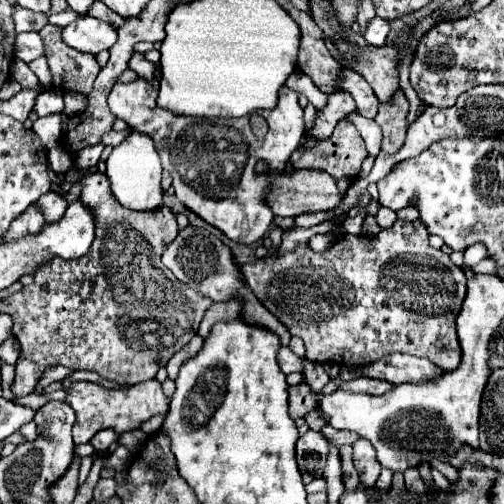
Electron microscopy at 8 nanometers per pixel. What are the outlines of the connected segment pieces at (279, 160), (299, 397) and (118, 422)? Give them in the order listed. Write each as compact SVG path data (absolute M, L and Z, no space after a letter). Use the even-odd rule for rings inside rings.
M144 79L134 83L116 83L114 91L108 95L110 111L126 121L134 131L148 133L158 145L162 167L172 175L176 197L200 215L210 225L218 227L228 239L244 245L256 243L270 227L274 213L268 205L268 193L272 181L286 171L286 163L294 149L300 147L304 137L302 107L298 95L282 87L278 95L278 105L272 111L264 111L268 121L268 133L264 139L256 139L250 131L250 117L240 119L200 119L174 115L156 105L158 91ZM258 159L268 163L264 173L256 173L254 165Z
M302 381L296 387L290 387L290 417L298 419L304 417L308 411L318 407L318 395L310 391L310 385Z
M90 381L74 383L68 393L68 405L76 411L76 425L74 425L74 443L88 443L98 431L102 429L116 429L118 433L138 429L142 423L152 419L154 415L166 415L168 413L168 397L162 391L160 381L144 381L132 387L118 387L108 389L104 385L96 385Z

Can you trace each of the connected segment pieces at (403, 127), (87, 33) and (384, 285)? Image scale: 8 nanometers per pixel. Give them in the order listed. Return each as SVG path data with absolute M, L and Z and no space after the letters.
M396 91L396 95L390 97L390 101L380 103L378 115L374 117L374 121L384 131L382 151L394 153L402 147L406 131L408 131L408 119L406 119L408 109L410 109L410 103L408 103L404 91Z
M80 15L74 23L66 25L62 33L66 45L92 55L112 47L116 43L116 37L118 31L114 25L102 23L100 19L94 19L90 15Z
M396 219L396 223L390 229L382 229L376 237L366 237L366 235L344 235L340 239L334 241L334 245L324 251L324 253L314 253L310 247L298 247L296 251L280 257L280 259L258 259L254 263L246 263L242 265L242 271L246 271L246 279L250 289L254 291L254 295L264 303L264 307L268 307L284 325L292 335L298 335L304 345L306 345L306 359L312 363L334 363L340 367L360 367L360 365L370 365L394 351L400 353L408 353L408 355L416 355L416 357L426 357L432 363L436 363L438 367L452 371L458 367L458 363L462 361L462 347L458 341L458 333L456 333L456 317L458 311L464 303L464 295L466 295L466 275L460 267L456 267L450 261L450 255L446 255L440 249L430 247L428 243L428 231L426 227L422 227L422 221L402 221Z

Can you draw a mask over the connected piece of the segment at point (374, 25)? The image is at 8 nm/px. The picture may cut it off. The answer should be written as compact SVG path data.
M376 15L376 17L370 19L370 23L366 25L366 29L364 29L364 39L366 39L370 45L380 47L380 45L386 43L388 29L390 29L390 27L388 27L388 21Z

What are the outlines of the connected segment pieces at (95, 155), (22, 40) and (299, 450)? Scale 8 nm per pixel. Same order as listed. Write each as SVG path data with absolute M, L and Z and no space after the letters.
M96 145L96 147L84 147L82 151L78 151L76 159L74 159L74 165L80 167L80 169L94 169L98 159L100 159L100 153L102 153L104 145Z
M28 31L28 33L18 33L16 35L16 57L30 63L32 59L44 55L44 47L42 47L42 39L36 31Z
M308 429L308 433L296 441L296 457L298 457L298 467L302 471L304 483L310 483L314 477L322 475L326 467L328 449L330 443L320 431Z

